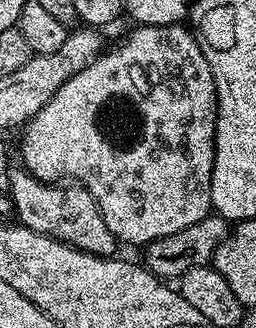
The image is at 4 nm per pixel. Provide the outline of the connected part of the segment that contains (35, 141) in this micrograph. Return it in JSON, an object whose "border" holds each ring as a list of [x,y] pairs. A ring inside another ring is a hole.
{"border":[[[187,24],[178,25],[136,25],[133,33],[129,35],[124,42],[120,41],[116,46],[109,48],[99,57],[91,62],[87,68],[78,71],[78,75],[72,77],[66,83],[62,83],[62,87],[52,96],[50,103],[46,103],[46,107],[42,107],[42,111],[38,111],[38,115],[34,115],[29,119],[27,125],[23,126],[22,133],[24,138],[20,141],[20,157],[23,168],[34,174],[40,181],[49,183],[59,182],[61,179],[71,179],[73,182],[79,183],[90,191],[90,195],[94,195],[94,199],[98,203],[98,207],[102,211],[102,215],[106,219],[106,227],[110,227],[110,231],[114,231],[117,242],[128,245],[140,245],[139,247],[147,247],[154,239],[162,239],[166,235],[174,235],[174,231],[182,231],[182,227],[190,227],[193,223],[198,223],[202,218],[209,216],[213,212],[212,196],[210,195],[210,183],[212,182],[212,172],[214,171],[214,155],[216,154],[216,88],[214,87],[214,75],[210,71],[210,63],[206,63],[206,55],[200,49],[200,43],[196,40],[196,34]]]}

